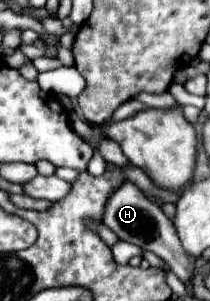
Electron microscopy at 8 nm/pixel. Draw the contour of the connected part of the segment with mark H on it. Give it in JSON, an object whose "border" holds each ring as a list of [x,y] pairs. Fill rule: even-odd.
{"border":[[[122,182],[120,186],[116,186],[106,202],[104,208],[104,216],[102,216],[104,224],[120,238],[126,242],[132,242],[140,248],[146,248],[150,252],[154,252],[156,256],[160,256],[164,262],[170,264],[170,270],[182,280],[188,282],[192,278],[194,272],[194,258],[188,256],[176,236],[176,230],[172,228],[170,218],[160,210],[160,206],[152,200],[146,198],[146,194],[134,184],[134,182]]]}

